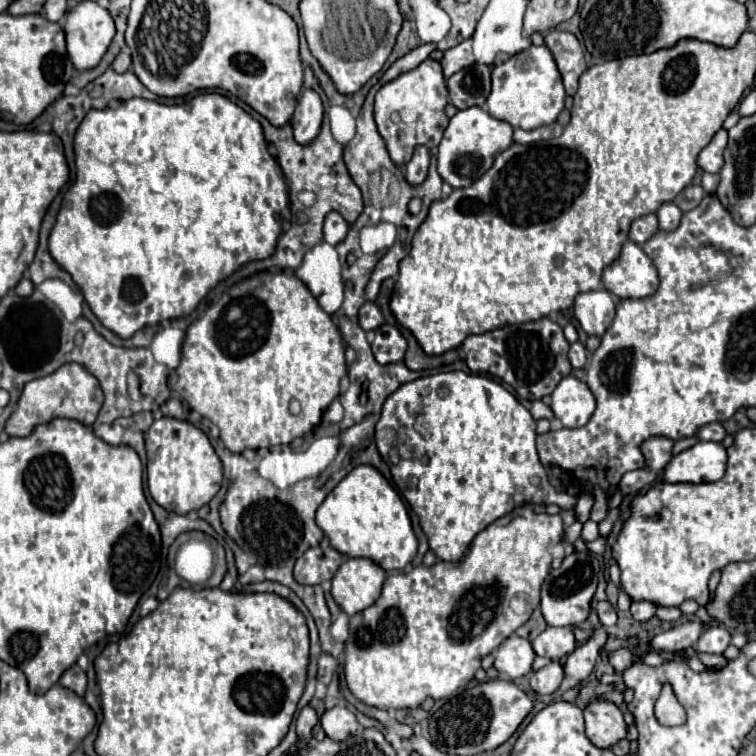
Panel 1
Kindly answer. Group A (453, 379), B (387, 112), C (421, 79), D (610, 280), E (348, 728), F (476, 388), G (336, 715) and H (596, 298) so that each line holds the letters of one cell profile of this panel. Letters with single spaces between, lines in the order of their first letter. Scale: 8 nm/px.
A F
B C
D
E G
H

